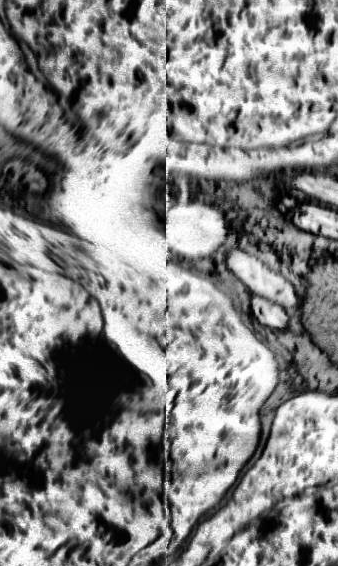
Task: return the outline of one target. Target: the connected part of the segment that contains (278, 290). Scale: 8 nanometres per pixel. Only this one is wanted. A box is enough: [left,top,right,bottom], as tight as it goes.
[226,249,300,309]

